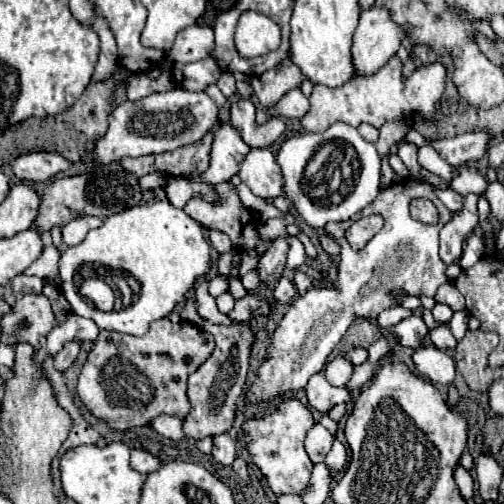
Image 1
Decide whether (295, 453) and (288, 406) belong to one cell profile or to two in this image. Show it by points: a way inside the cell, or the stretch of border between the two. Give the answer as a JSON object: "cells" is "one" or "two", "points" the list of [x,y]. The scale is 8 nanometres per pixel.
{"cells":"one","points":[[293,453],[293,442]]}

